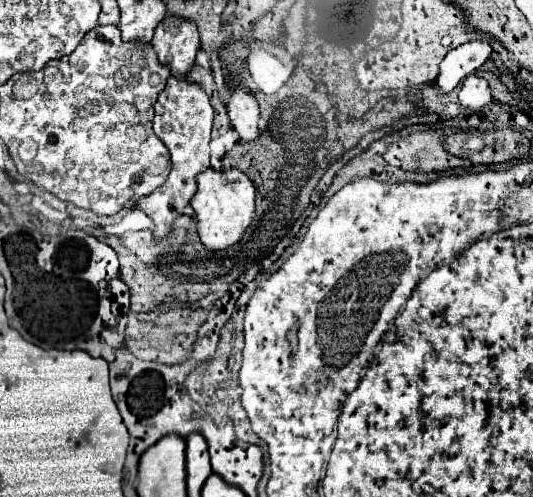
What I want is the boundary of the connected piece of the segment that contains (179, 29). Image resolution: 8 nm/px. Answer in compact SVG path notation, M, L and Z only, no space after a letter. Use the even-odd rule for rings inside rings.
M166 17L154 31L152 47L160 63L168 65L172 73L184 77L192 69L200 49L198 29L188 19Z

